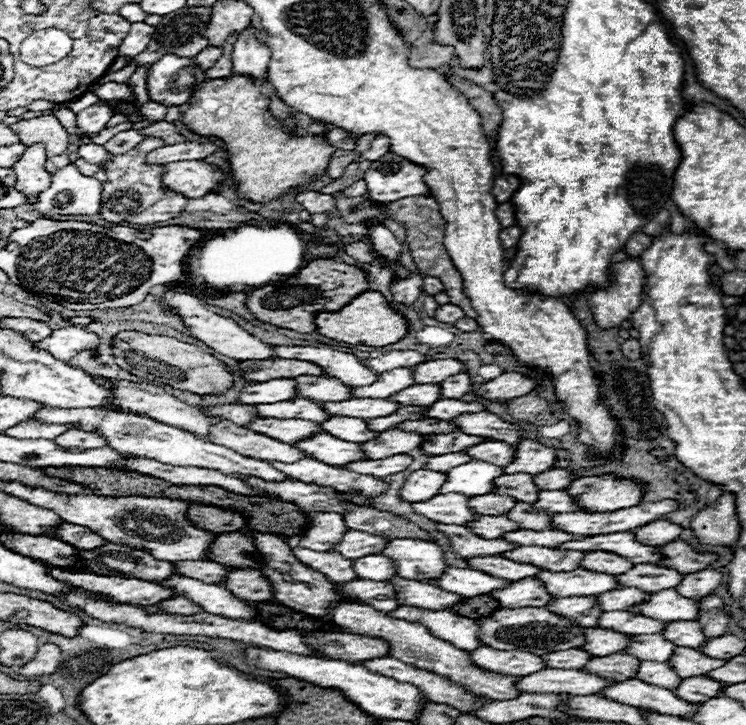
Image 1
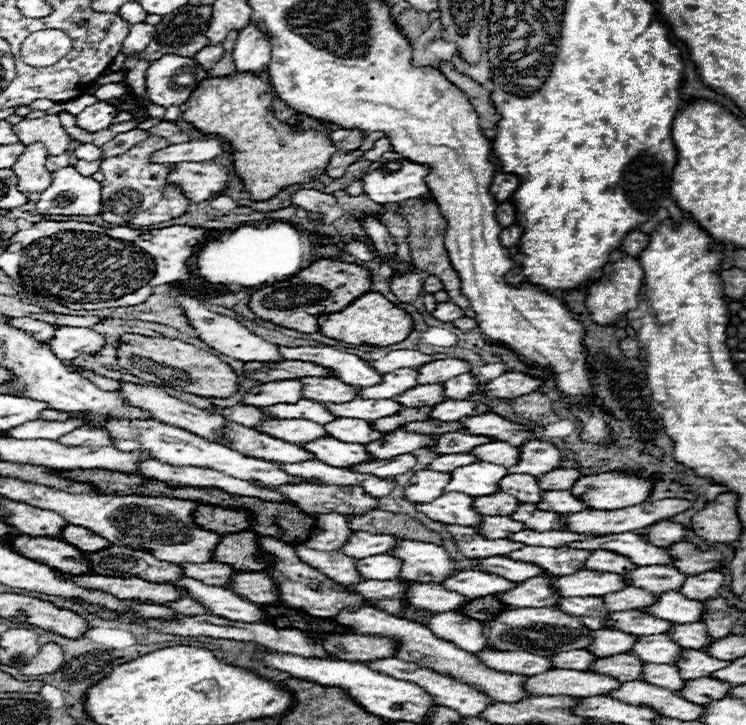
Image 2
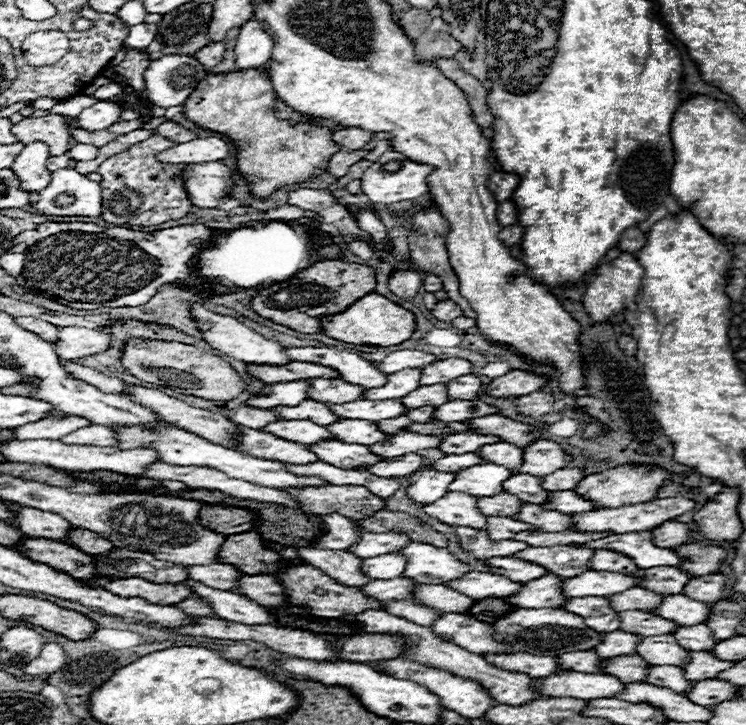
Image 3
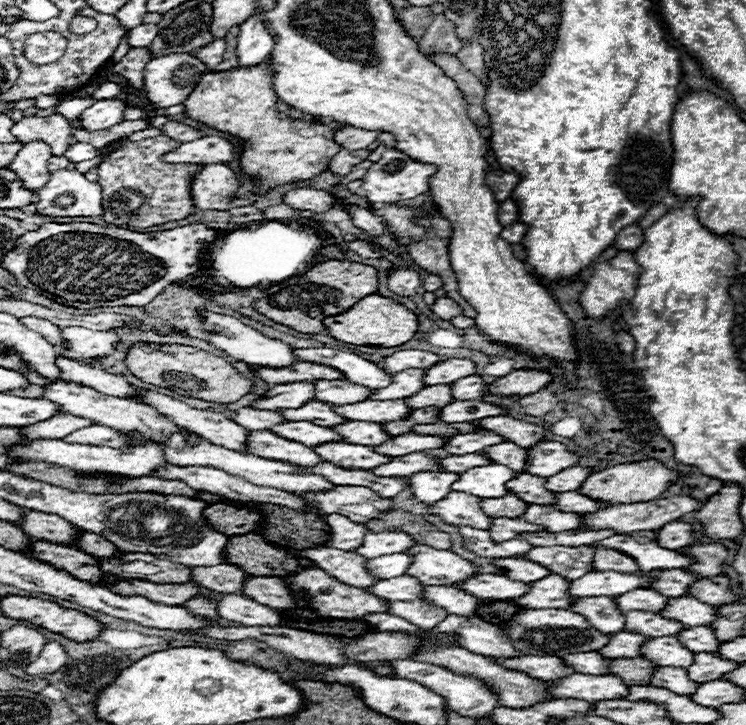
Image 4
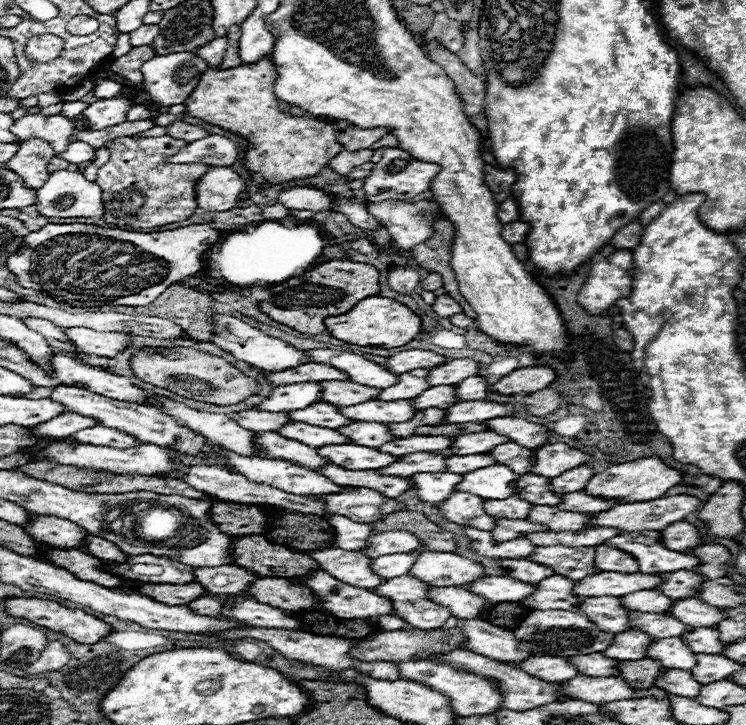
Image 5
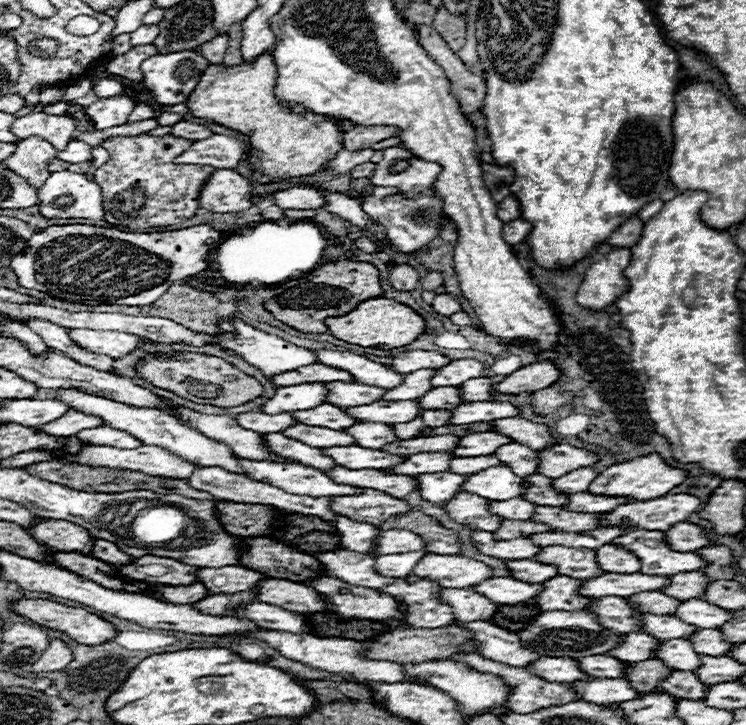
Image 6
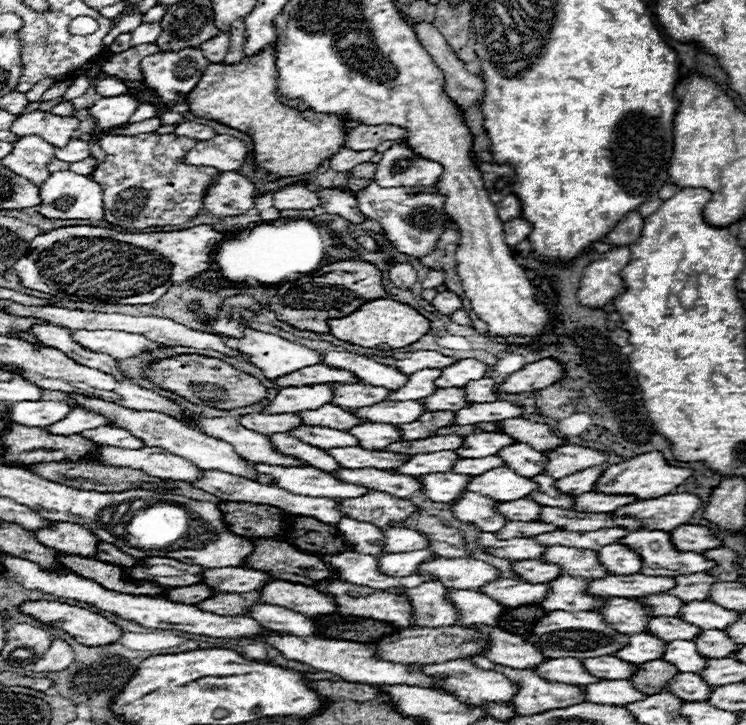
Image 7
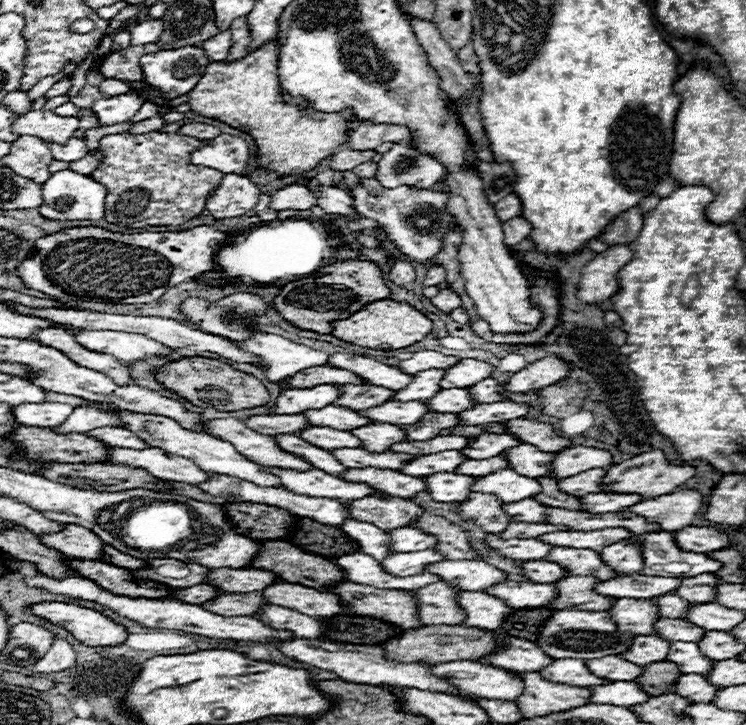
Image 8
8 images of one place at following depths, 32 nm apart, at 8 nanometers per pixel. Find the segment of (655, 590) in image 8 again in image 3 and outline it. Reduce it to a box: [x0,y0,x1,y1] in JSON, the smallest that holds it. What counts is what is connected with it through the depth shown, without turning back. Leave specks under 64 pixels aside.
[564,570,638,598]

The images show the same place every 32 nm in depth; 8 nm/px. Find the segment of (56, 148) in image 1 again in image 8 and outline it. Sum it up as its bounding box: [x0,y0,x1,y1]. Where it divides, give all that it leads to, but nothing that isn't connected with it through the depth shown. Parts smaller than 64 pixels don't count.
[12,110,78,144]

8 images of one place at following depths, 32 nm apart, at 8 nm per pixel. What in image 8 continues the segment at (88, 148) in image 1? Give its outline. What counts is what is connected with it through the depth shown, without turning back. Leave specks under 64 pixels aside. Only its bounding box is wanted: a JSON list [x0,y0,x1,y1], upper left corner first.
[42,138,88,162]

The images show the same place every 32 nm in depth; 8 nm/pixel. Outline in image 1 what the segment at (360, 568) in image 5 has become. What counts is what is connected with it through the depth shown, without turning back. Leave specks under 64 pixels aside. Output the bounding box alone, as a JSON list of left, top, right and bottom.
[294,546,358,582]

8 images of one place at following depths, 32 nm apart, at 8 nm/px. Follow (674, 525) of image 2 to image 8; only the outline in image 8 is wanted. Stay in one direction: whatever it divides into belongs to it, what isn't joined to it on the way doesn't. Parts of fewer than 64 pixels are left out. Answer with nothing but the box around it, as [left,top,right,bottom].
[674,526,730,554]

